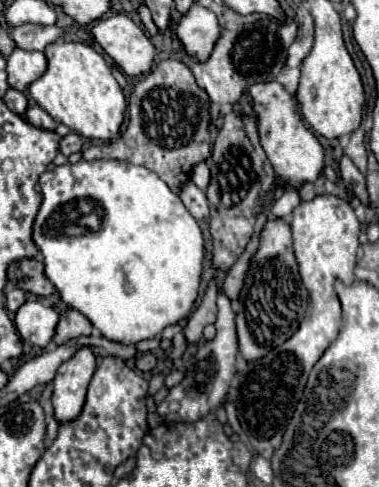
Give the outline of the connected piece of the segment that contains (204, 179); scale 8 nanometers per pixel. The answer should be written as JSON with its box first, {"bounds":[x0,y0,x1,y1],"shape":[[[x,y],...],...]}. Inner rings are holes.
{"bounds":[192,161,210,191],"shape":[[[204,161],[194,167],[194,171],[192,171],[192,181],[194,181],[202,191],[206,191],[208,181],[210,181],[210,171],[208,171],[208,165],[206,165]]]}

